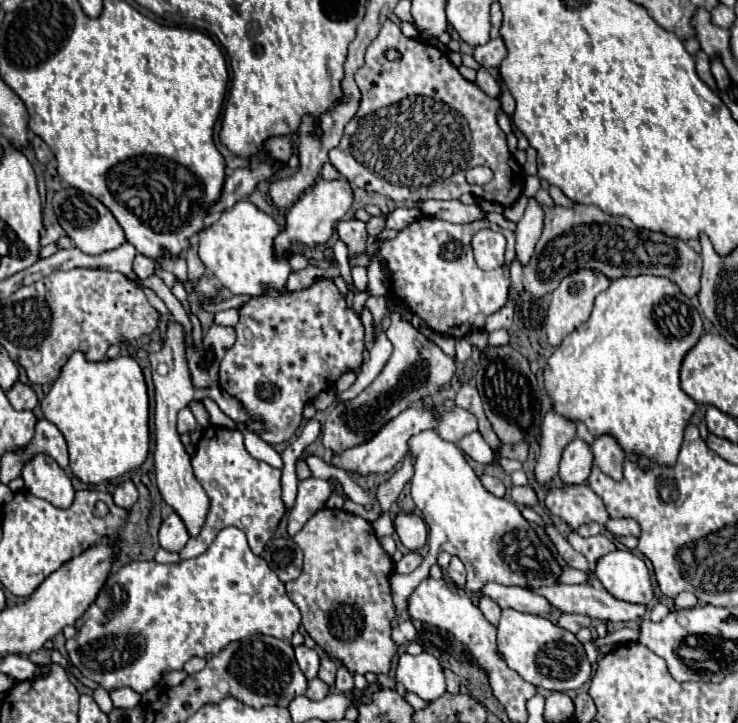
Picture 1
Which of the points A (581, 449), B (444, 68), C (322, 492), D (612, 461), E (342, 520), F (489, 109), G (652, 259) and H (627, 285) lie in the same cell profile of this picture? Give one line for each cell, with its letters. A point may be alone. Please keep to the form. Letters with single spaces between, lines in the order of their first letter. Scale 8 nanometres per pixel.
A
B F
C
D
E
G
H

